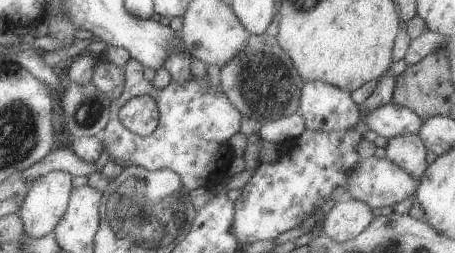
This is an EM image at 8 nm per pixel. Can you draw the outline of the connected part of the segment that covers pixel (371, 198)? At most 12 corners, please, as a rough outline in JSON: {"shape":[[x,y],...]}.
{"shape":[[362,158],[347,196],[372,210],[415,195],[418,180],[387,158]]}

